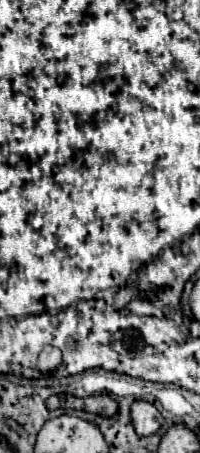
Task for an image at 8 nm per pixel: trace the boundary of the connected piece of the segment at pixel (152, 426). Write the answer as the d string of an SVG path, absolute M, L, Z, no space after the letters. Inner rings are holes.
M136 400L132 404L132 422L134 422L138 436L152 436L162 428L164 418L154 408L154 404L144 402L144 400Z

